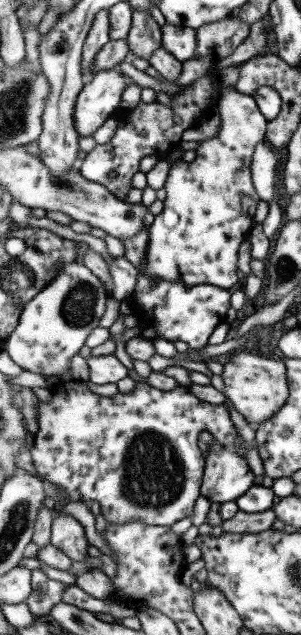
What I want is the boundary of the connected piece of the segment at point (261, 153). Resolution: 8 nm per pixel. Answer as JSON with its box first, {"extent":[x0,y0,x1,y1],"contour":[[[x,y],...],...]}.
{"extent":[250,141,278,203],"contour":[[[260,141],[254,149],[250,173],[252,173],[254,191],[262,201],[268,203],[274,197],[274,183],[276,183],[278,169],[276,169],[276,153],[266,141]]]}

